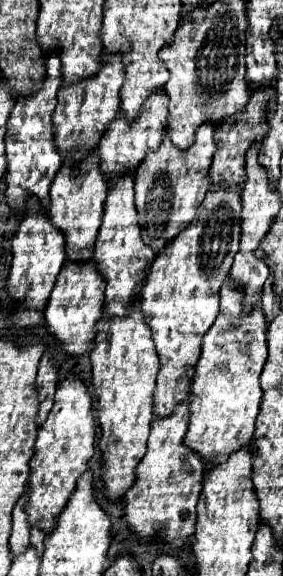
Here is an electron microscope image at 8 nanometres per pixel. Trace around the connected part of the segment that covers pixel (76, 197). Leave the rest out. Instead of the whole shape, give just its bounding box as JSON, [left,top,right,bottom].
[49,152,107,262]

